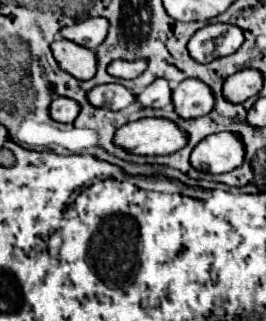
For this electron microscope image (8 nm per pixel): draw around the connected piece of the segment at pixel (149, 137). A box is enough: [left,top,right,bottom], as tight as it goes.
[113,118,185,156]

